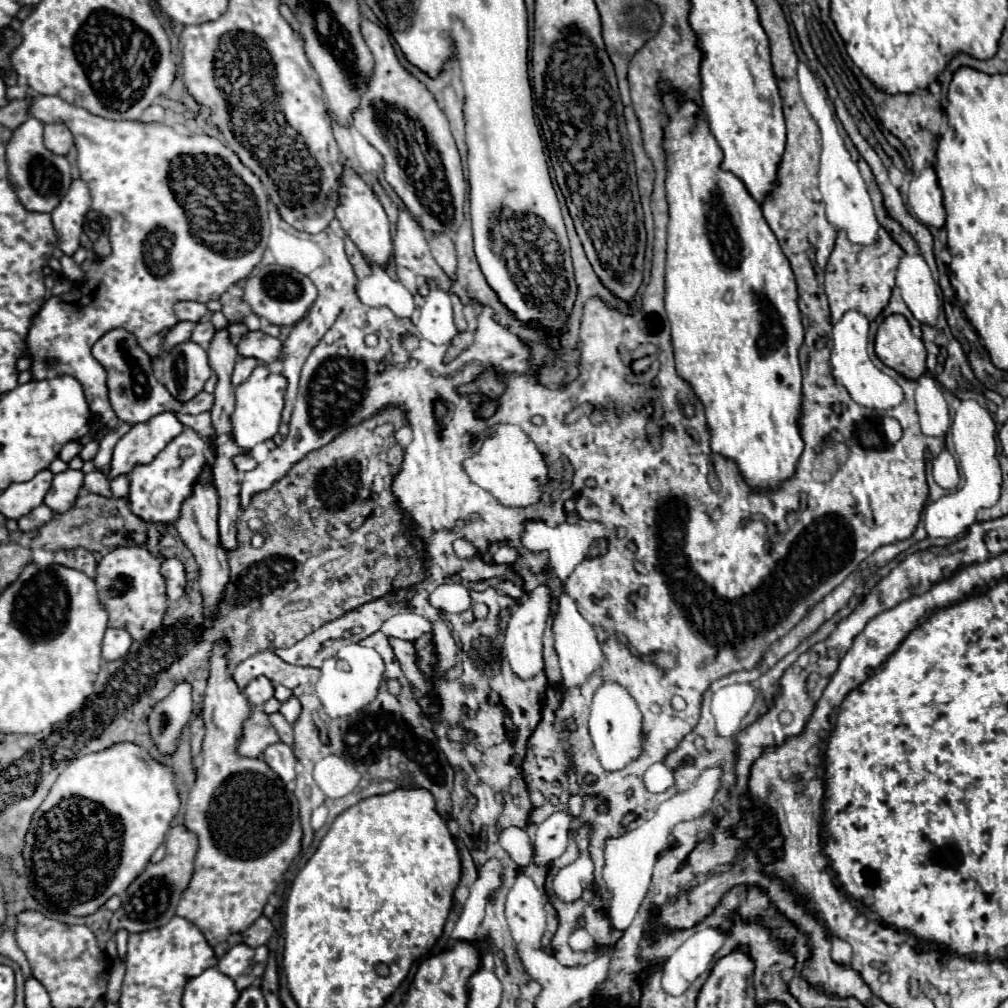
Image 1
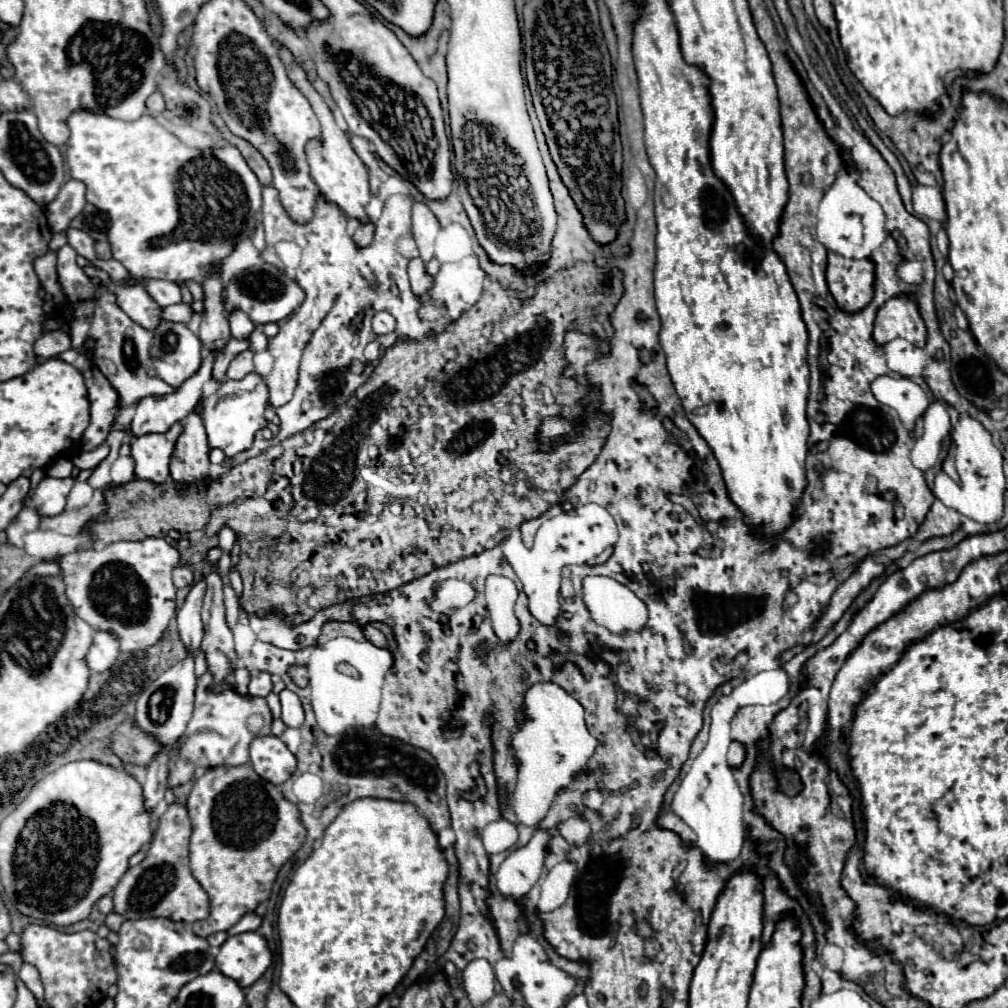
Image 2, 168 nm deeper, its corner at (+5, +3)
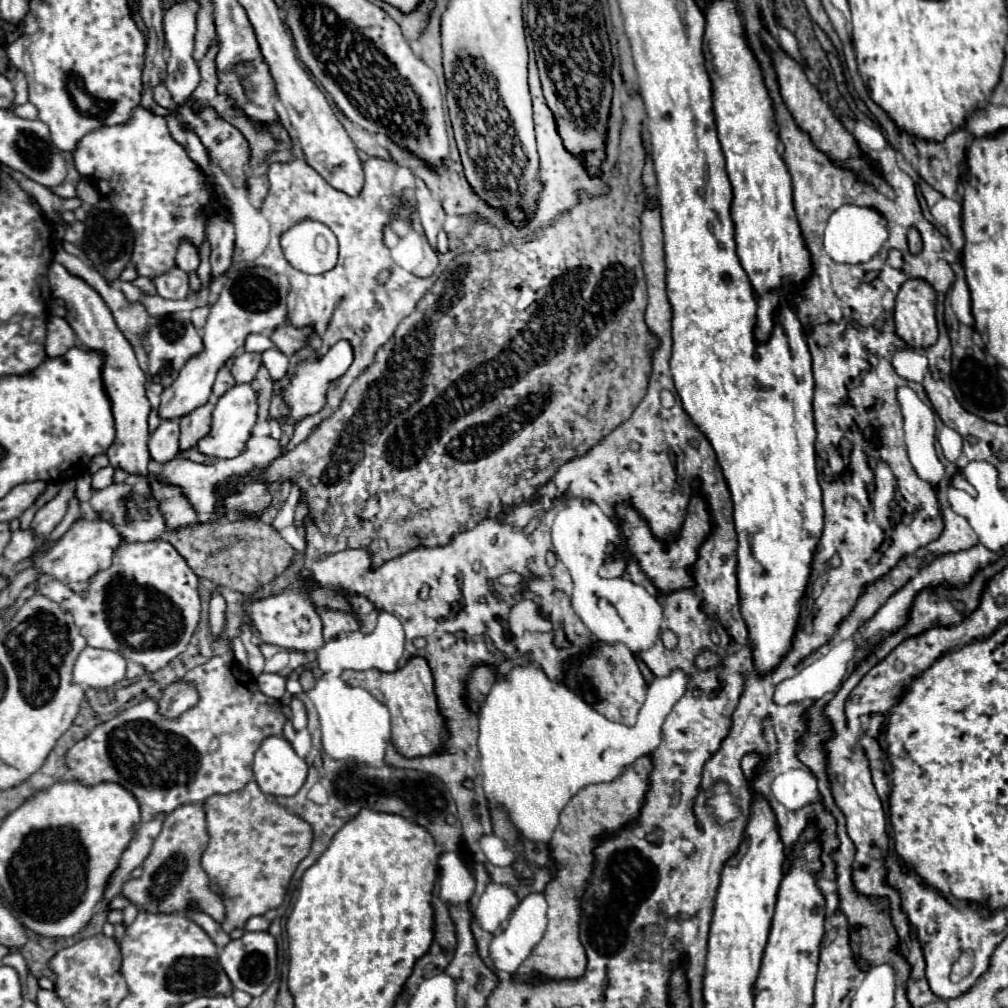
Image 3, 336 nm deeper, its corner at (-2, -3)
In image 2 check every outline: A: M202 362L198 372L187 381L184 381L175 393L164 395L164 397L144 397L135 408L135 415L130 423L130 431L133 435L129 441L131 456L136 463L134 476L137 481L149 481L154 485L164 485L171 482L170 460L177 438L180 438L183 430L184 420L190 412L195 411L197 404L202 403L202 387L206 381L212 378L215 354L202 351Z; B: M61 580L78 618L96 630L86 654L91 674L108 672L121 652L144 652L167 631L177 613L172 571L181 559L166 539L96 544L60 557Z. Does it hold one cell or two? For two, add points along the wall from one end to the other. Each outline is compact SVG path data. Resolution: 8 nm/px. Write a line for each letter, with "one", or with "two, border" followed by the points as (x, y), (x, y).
A: two, border (181, 423), (179, 421), (175, 422), (164, 432), (132, 436)
B: two, border (96, 631), (111, 632), (119, 642), (121, 651)

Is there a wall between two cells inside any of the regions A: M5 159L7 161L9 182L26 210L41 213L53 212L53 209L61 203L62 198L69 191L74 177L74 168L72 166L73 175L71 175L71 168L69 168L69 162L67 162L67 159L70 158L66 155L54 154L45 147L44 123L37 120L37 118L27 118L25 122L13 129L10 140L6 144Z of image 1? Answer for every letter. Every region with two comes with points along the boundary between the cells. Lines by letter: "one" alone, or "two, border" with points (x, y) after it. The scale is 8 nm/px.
A: one

